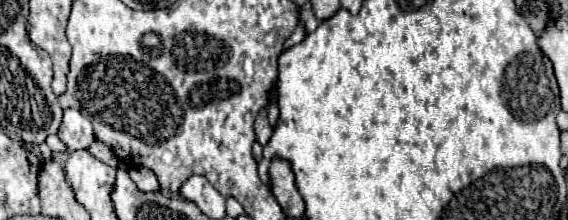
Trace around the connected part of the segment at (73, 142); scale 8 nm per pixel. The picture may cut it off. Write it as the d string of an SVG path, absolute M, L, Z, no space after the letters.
M67 108L63 112L63 124L59 128L59 140L65 144L67 152L87 150L93 142L93 128L87 118L79 114L79 110Z

